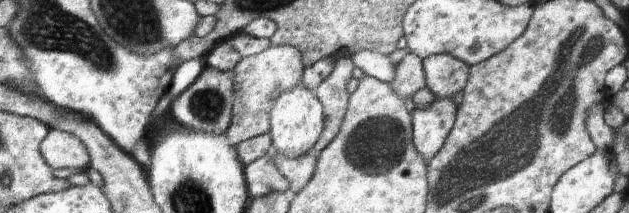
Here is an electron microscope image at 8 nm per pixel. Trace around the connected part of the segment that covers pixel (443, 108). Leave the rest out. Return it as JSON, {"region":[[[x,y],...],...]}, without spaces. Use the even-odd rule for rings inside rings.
{"region":[[[436,99],[426,110],[416,109],[411,114],[413,143],[425,163],[429,163],[442,148],[450,129],[456,120],[457,108],[452,99]]]}

